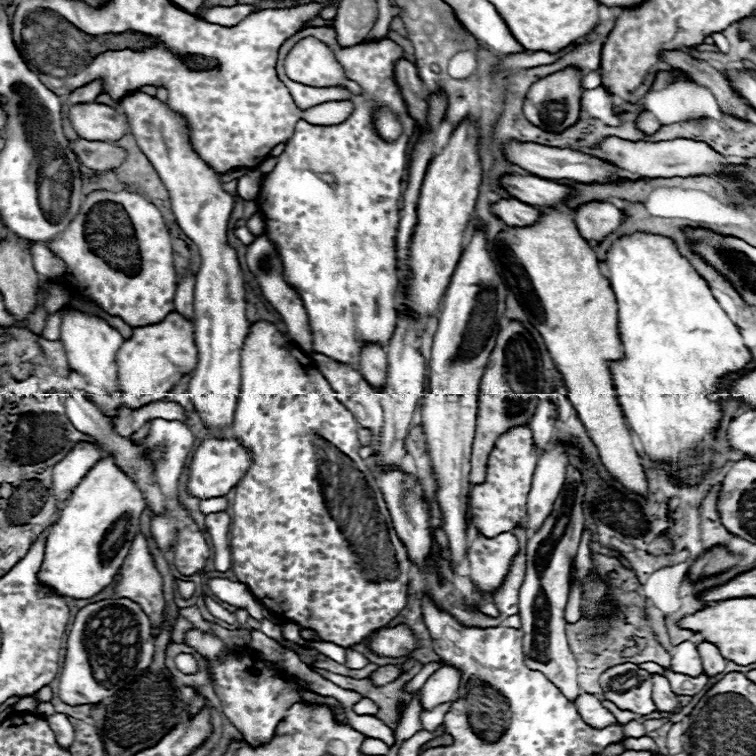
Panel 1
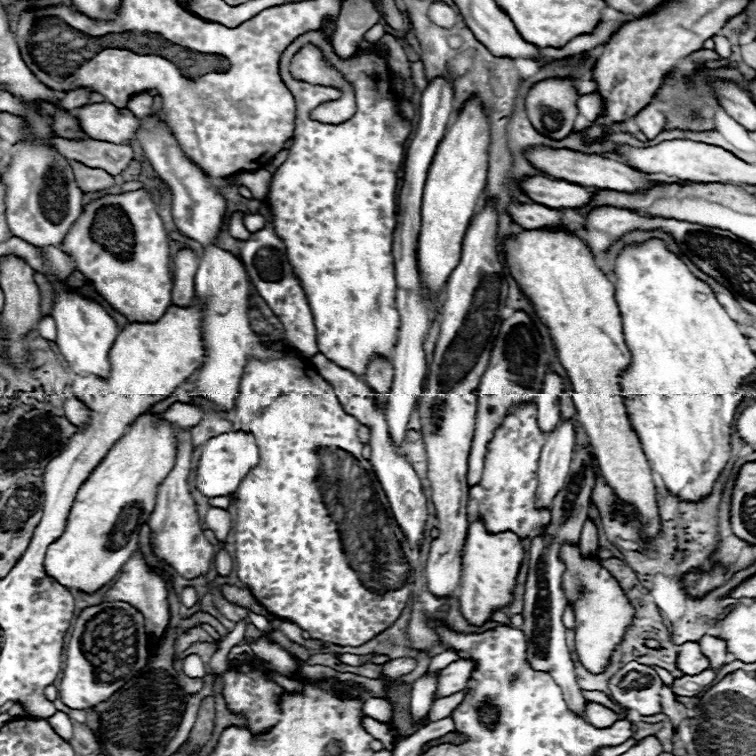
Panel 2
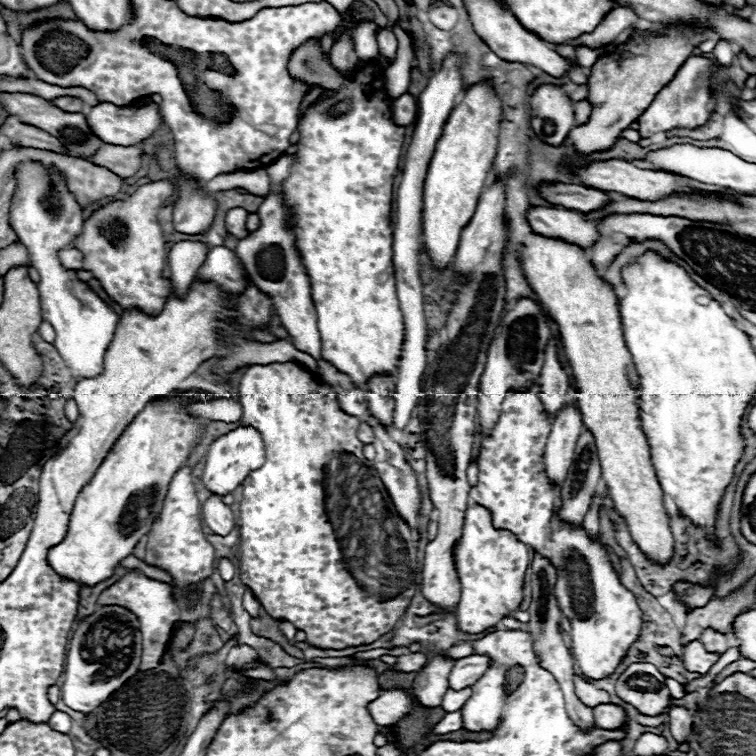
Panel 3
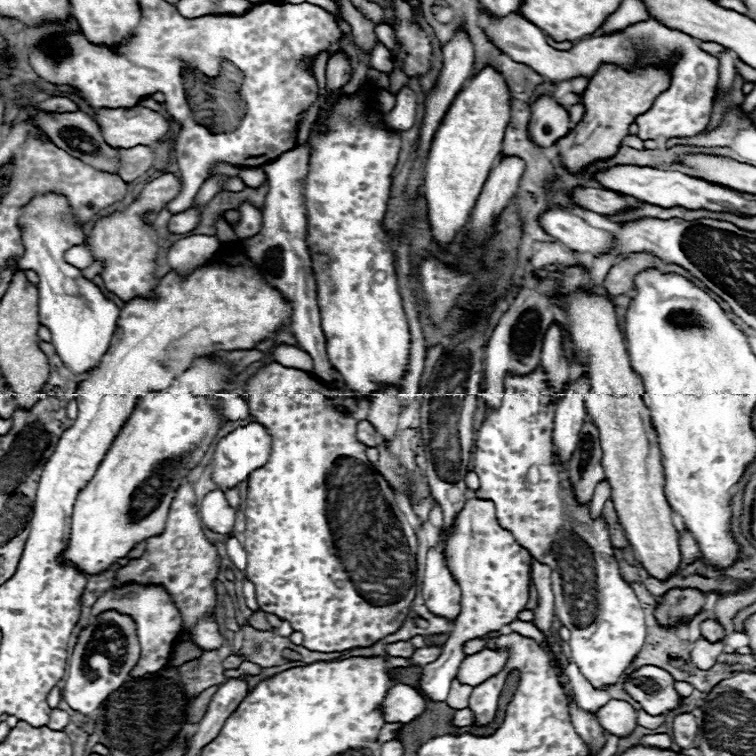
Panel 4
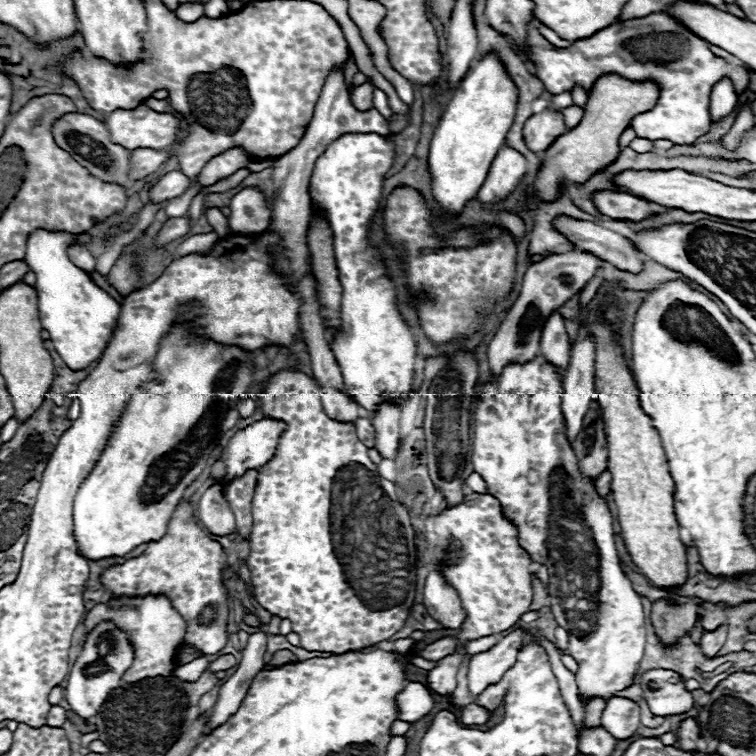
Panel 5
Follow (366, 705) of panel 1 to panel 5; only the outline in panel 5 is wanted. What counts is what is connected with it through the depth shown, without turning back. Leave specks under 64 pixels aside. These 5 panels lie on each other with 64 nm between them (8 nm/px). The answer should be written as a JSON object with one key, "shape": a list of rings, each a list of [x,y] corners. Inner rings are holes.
{"shape":[[[410,682],[396,696],[396,704],[400,708],[400,720],[416,722],[434,708],[434,696],[426,684]]]}

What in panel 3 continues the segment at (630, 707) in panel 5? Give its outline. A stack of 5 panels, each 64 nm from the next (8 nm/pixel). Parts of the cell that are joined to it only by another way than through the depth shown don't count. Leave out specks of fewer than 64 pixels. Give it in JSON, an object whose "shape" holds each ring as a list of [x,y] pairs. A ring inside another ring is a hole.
{"shape":[[[600,704],[594,708],[594,720],[598,728],[612,730],[612,728],[622,728],[628,716],[626,716],[626,710],[618,704]]]}

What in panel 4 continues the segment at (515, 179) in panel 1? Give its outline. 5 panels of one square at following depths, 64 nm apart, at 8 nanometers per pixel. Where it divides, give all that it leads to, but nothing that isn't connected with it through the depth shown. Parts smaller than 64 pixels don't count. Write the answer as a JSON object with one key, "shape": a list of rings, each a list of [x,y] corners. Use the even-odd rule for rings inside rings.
{"shape":[[[576,188],[574,190],[574,200],[592,212],[612,216],[626,212],[630,206],[626,204],[624,196],[612,192],[612,190],[602,190],[602,188]]]}

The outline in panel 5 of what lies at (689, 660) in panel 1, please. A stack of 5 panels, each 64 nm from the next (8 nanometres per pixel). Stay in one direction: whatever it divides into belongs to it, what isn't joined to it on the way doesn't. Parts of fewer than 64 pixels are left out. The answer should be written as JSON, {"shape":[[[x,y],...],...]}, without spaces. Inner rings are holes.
{"shape":[[[728,622],[722,624],[720,628],[716,628],[714,632],[704,632],[702,642],[700,642],[700,648],[702,648],[708,656],[714,656],[714,654],[722,648],[722,644],[724,644],[724,640],[726,640],[726,634],[728,634]]]}

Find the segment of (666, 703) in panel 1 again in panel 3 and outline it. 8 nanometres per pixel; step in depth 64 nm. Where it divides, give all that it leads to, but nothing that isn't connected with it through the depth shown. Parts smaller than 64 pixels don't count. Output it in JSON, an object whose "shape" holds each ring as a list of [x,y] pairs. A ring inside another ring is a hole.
{"shape":[[[686,708],[670,710],[670,730],[676,742],[686,742],[692,732],[692,714]]]}

